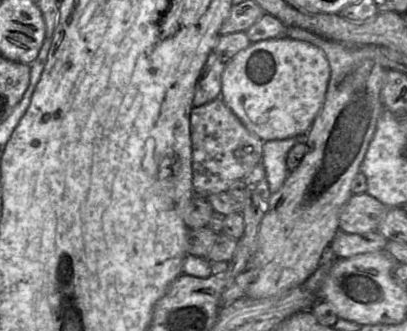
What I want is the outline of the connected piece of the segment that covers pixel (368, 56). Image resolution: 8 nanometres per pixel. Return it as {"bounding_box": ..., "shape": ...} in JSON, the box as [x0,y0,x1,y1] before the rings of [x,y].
{"bounding_box":[246,27,385,299],"shape":[[[288,27],[287,37],[320,48],[330,65],[330,79],[323,105],[306,134],[307,152],[299,166],[288,173],[283,186],[271,194],[268,209],[261,220],[252,256],[254,280],[246,291],[246,296],[253,299],[272,297],[301,286],[316,271],[324,249],[329,246],[339,230],[340,214],[352,196],[352,181],[360,172],[378,119],[385,109],[381,100],[385,69],[378,63],[383,46],[339,43],[298,27]]]}

